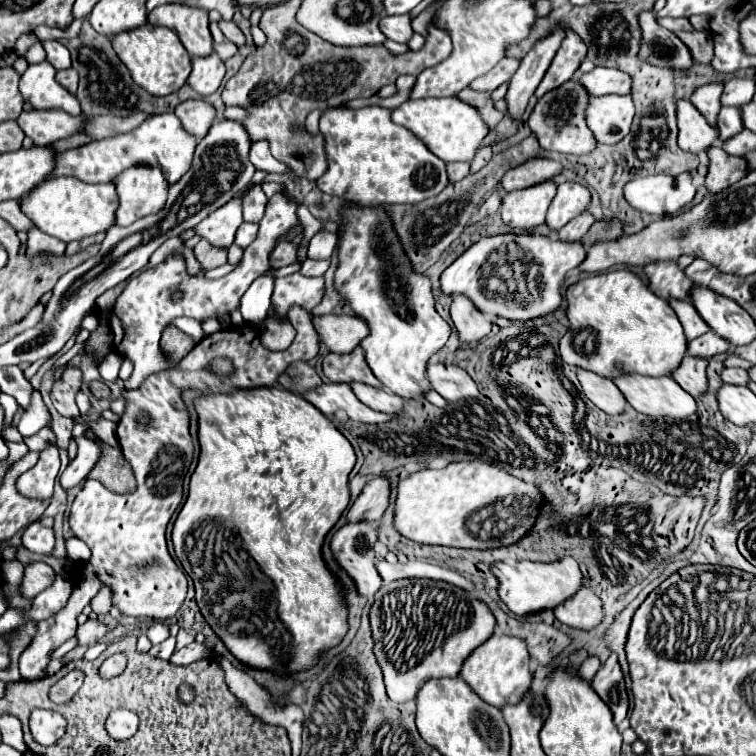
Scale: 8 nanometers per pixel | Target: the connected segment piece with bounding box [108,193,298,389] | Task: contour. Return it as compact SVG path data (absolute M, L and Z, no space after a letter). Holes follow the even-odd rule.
M284 193L272 195L266 205L266 213L264 213L262 221L258 223L256 239L244 249L242 259L236 269L219 279L206 279L204 275L190 275L185 269L182 256L174 253L174 255L168 256L164 263L144 271L140 277L132 279L124 287L124 291L118 295L114 307L108 315L108 323L110 323L112 335L114 335L114 343L112 343L114 351L128 357L134 363L132 377L124 381L126 389L128 387L136 389L152 373L176 367L177 363L170 363L158 345L162 331L174 317L182 317L182 313L186 313L186 317L204 321L204 319L216 317L218 313L232 311L234 307L240 305L240 299L250 287L250 283L258 275L262 275L264 271L270 269L268 255L276 247L276 239L280 235L284 235L290 227L298 225L296 205L298 203L288 201ZM174 293L182 293L182 299L172 301Z

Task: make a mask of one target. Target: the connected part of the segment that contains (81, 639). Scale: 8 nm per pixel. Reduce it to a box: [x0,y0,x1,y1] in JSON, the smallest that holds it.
[76,621,106,647]

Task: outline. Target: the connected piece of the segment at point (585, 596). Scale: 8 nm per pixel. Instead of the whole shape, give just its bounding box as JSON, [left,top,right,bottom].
[554,587,604,629]

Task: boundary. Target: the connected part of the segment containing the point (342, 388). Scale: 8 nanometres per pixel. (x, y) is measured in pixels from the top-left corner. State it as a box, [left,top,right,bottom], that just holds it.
[304,383,392,423]

